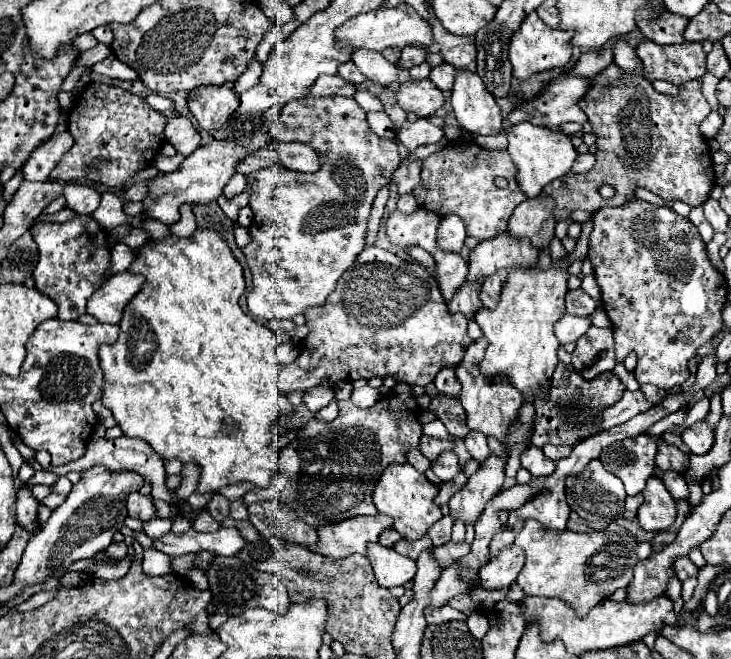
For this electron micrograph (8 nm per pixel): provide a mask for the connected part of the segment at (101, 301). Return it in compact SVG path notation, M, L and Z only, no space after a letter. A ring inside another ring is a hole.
M129 269L115 273L89 297L87 313L97 317L99 323L119 323L127 301L131 301L131 297L135 297L141 287L143 277L131 273Z

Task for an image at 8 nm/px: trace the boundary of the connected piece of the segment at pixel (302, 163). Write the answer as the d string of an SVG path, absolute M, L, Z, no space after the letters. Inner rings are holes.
M279 143L276 147L279 161L299 173L315 173L321 169L321 155L305 143Z

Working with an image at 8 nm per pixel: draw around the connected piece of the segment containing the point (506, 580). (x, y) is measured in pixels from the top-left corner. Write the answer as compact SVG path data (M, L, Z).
M515 545L505 547L499 553L499 557L491 559L479 571L479 587L487 589L487 591L509 587L511 583L515 583L519 571L523 569L523 561L525 559L523 559L523 553L519 547L515 547Z

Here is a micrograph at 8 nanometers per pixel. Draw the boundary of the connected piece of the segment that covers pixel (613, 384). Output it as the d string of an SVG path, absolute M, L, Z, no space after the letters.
M559 363L553 377L551 377L551 389L549 399L541 399L541 395L535 397L535 429L531 435L531 443L535 447L543 447L547 443L551 445L575 445L599 429L599 411L617 403L623 395L625 387L623 383L609 371L601 373L595 379L587 381L583 379L573 365Z

